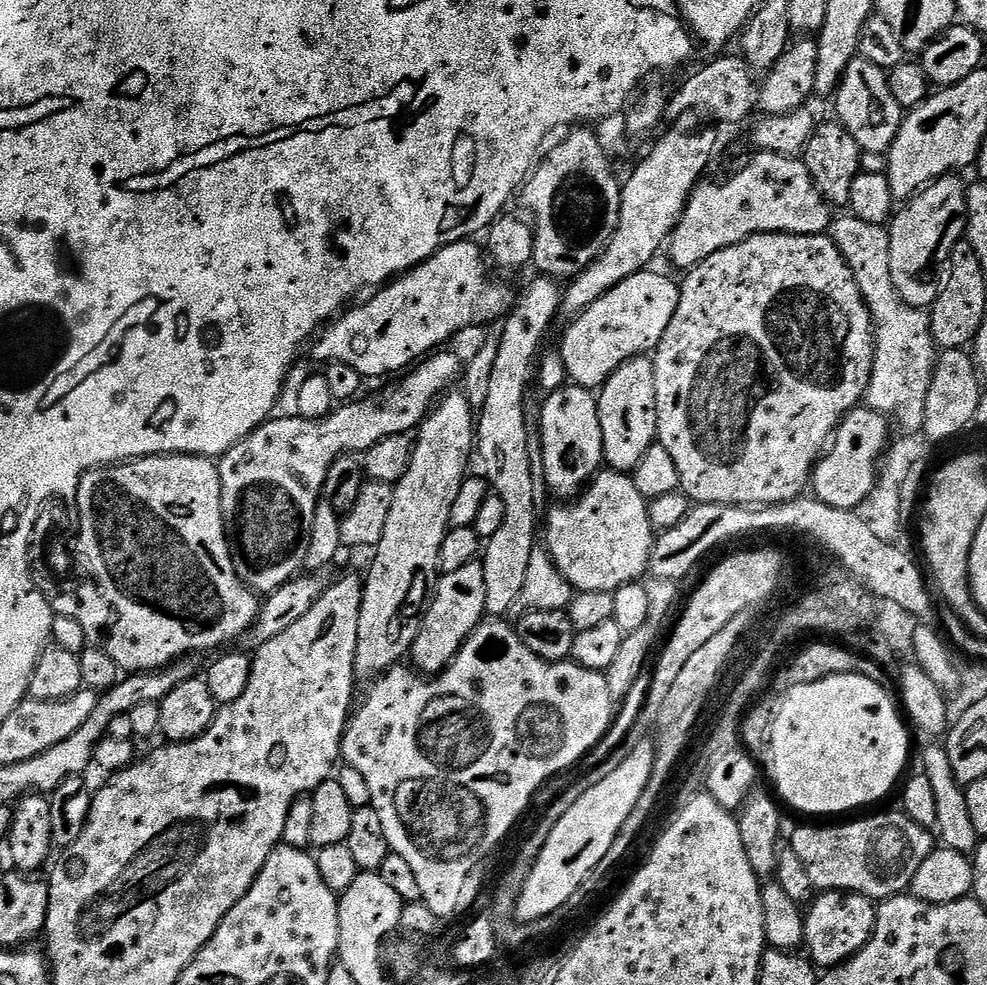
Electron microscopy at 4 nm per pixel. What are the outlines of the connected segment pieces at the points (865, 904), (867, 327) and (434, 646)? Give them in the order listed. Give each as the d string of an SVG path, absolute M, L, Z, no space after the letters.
M820 892L817 897L806 908L804 917L804 944L809 952L807 955L816 966L820 966L823 960L828 966L845 963L861 952L872 937L872 931L876 929L877 905L856 892Z
M760 232L757 236L746 238L742 242L738 242L729 248L718 250L714 254L710 254L710 258L706 258L699 266L691 269L687 273L688 276L682 280L680 284L680 301L678 302L678 310L674 314L674 318L670 318L670 326L666 326L666 334L662 334L659 344L654 349L654 390L656 391L656 413L658 414L658 422L656 423L656 435L658 443L666 446L666 450L670 450L670 458L674 458L674 466L678 466L678 478L680 479L679 491L688 497L689 501L696 504L738 504L741 506L767 506L769 504L784 504L787 500L795 500L801 495L803 488L809 487L812 478L812 469L816 467L816 461L820 459L825 451L826 445L829 443L830 437L835 433L839 423L843 420L847 412L852 411L861 403L860 400L864 396L864 391L869 391L872 382L872 360L876 356L876 345L874 343L874 329L872 326L872 315L868 309L868 303L862 298L862 290L858 290L858 282L854 278L854 274L850 270L850 266L845 262L844 255L838 250L838 246L834 243L831 235L806 234L799 236L798 234L790 234L789 232Z
M475 560L458 570L443 573L435 585L429 604L421 613L415 640L409 649L411 665L426 676L436 676L443 672L460 652L469 634L483 623L487 611L485 600L485 570L481 561Z

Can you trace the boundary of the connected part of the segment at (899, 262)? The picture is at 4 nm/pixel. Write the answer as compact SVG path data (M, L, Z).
M949 174L941 176L940 179L932 181L931 184L926 188L921 188L907 201L908 204L904 209L897 211L895 215L891 217L890 227L888 228L888 237L890 238L890 278L894 278L894 286L898 290L898 294L901 298L910 305L911 308L923 308L927 309L931 304L938 298L938 294L944 289L944 279L947 277L948 270L950 267L950 257L954 246L961 243L966 236L966 225L969 223L969 209L968 209L968 188L966 184L963 184L959 180L959 175Z

